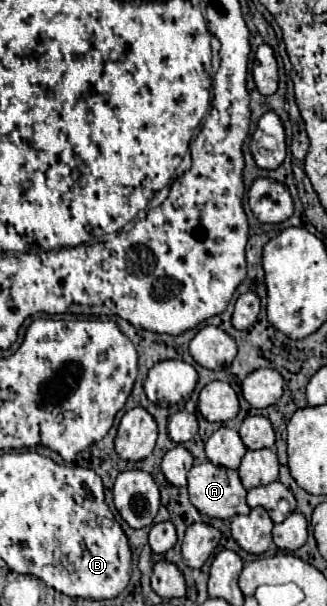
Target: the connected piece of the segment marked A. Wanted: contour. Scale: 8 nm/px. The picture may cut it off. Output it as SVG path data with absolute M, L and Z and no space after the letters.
M211 461L193 465L191 471L187 473L189 481L189 497L191 503L205 515L217 517L217 519L229 519L233 515L247 515L251 509L245 503L245 487L239 479L239 473L235 469L227 469L221 465L213 465Z

